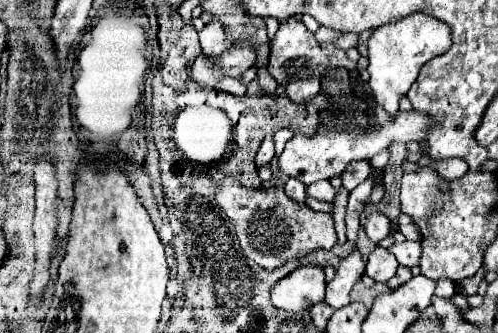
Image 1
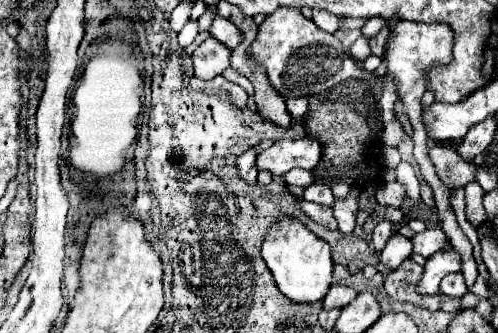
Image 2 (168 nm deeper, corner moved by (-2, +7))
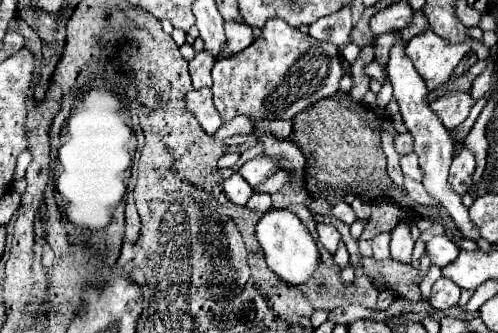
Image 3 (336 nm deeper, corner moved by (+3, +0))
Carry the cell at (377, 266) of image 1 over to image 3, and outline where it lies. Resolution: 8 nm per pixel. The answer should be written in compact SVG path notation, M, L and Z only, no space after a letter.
M398 223L392 229L392 259L402 261L402 263L410 263L412 257L412 235L410 235L410 227L406 223Z

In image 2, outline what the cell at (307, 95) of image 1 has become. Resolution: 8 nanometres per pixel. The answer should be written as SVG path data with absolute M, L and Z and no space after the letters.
M301 96L301 98L289 98L287 100L287 110L289 110L289 114L293 118L305 116L307 110L309 110L309 98L305 98L305 96Z

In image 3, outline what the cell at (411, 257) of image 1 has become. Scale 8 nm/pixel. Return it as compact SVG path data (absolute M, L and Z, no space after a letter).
M438 235L438 237L434 237L434 239L430 239L426 243L426 253L430 255L432 265L446 267L446 265L450 265L458 257L460 249L446 235Z

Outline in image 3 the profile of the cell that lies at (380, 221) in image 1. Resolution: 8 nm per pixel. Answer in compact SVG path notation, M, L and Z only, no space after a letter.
M380 233L374 237L372 241L372 249L374 249L374 257L376 259L388 259L390 257L390 233Z

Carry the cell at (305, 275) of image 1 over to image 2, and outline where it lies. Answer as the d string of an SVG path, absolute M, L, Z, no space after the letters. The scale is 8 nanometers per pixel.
M293 218L279 220L263 242L263 258L271 270L275 284L291 302L319 302L325 298L333 280L333 260L329 244L311 234Z

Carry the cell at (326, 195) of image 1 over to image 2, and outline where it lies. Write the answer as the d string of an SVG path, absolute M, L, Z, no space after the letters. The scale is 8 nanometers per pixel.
M289 170L287 174L283 174L283 178L287 184L301 186L301 188L307 188L309 184L315 182L315 174L309 170Z

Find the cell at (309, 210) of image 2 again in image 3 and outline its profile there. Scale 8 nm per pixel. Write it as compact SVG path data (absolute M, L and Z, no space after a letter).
M318 223L318 235L320 235L320 243L326 247L326 251L330 251L332 255L336 253L338 249L338 243L340 243L340 233L334 225L322 225Z

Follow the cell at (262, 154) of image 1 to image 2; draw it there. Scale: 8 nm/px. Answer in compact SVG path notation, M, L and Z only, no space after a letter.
M247 150L237 160L237 168L241 172L241 178L245 178L247 182L257 182L257 154L259 154L257 150Z

